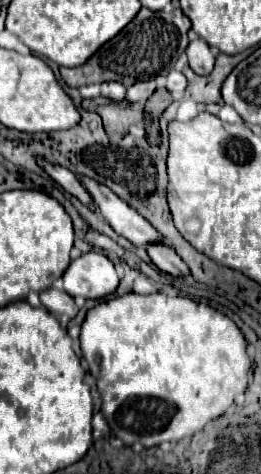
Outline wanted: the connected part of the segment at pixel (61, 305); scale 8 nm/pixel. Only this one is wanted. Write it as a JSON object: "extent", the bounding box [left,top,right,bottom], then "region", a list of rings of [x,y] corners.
{"extent":[39,288,79,327],"region":[[[49,288],[49,290],[41,292],[39,298],[41,298],[41,304],[59,320],[63,327],[66,327],[67,323],[79,312],[75,300],[71,296],[67,296],[67,292],[63,292],[63,290]]]}

